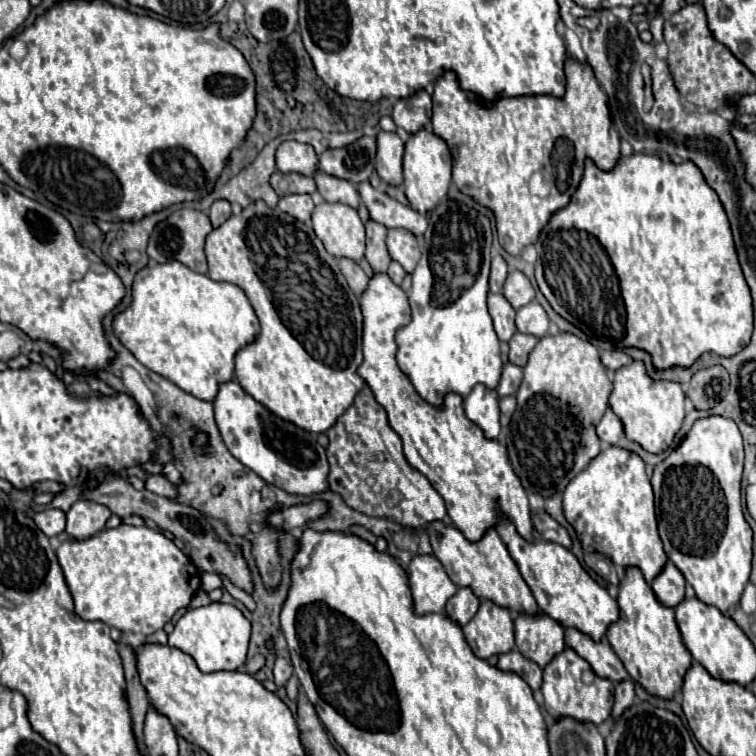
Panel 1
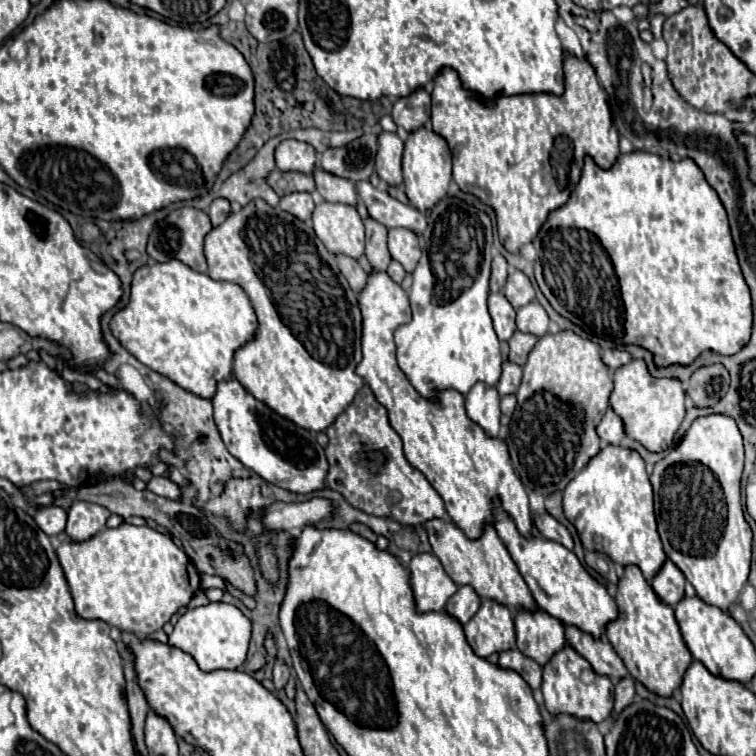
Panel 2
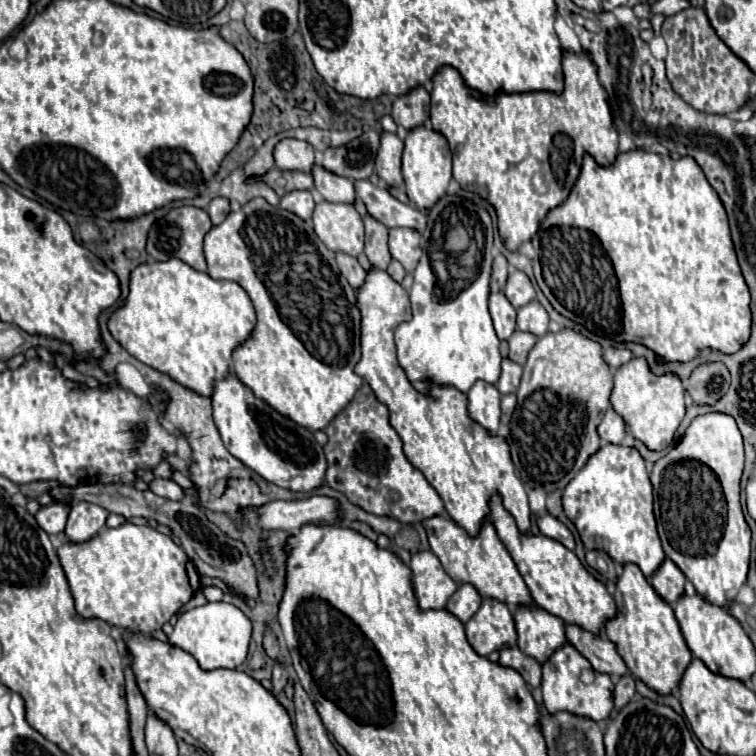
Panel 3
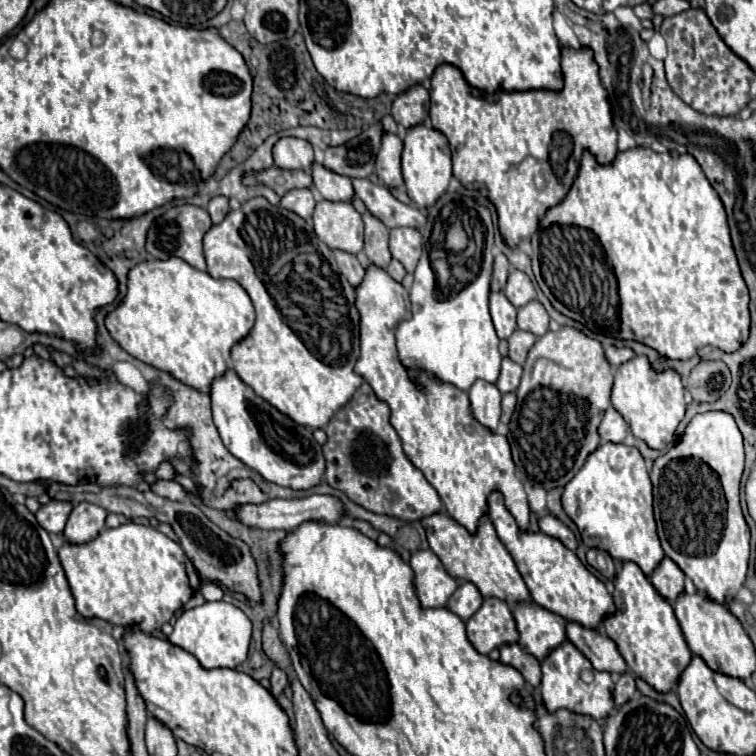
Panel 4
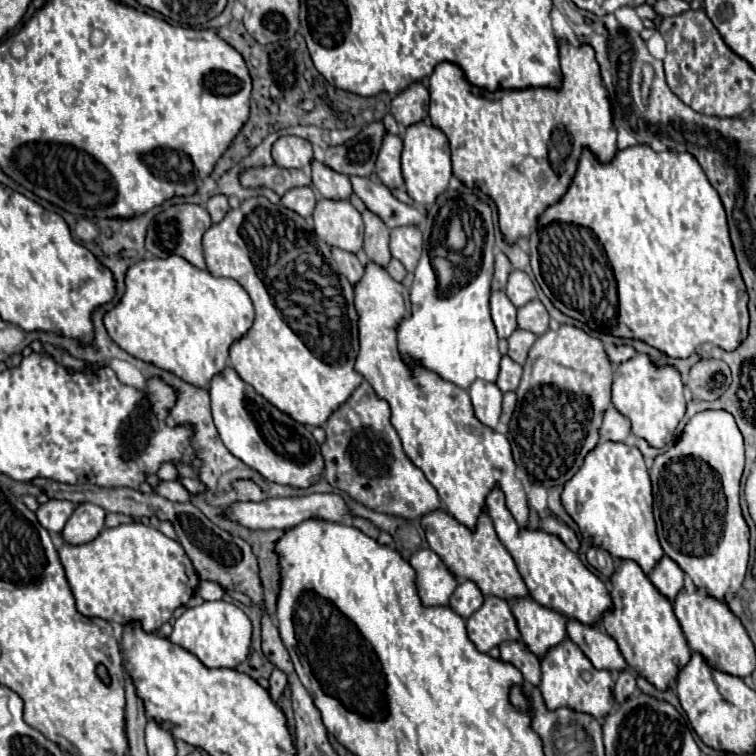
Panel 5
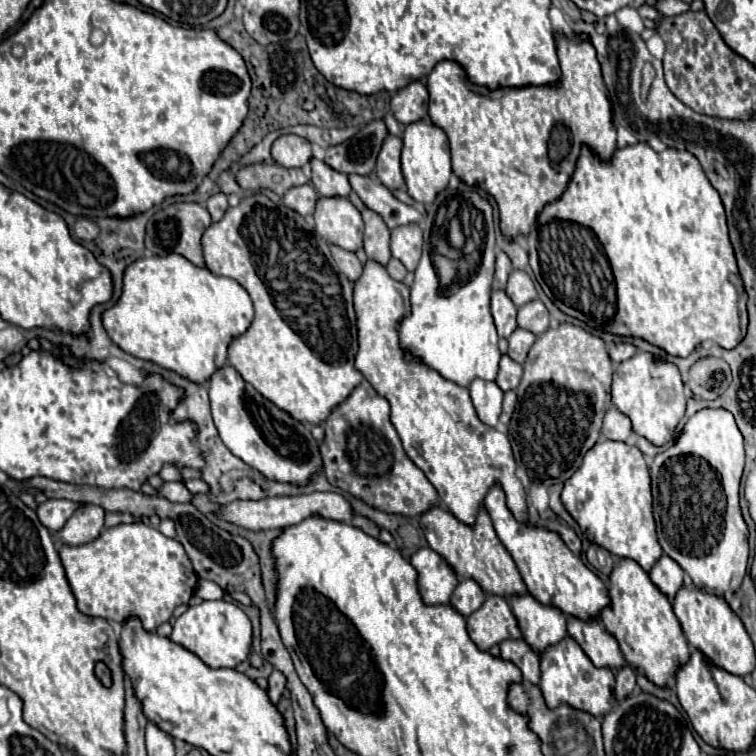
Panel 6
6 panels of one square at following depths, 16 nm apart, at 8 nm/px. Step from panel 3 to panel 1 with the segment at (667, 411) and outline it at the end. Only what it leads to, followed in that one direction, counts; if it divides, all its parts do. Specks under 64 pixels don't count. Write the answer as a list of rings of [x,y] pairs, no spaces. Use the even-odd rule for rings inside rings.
[[[632,360],[628,366],[614,372],[614,390],[610,394],[610,406],[624,424],[624,432],[630,440],[642,444],[644,450],[658,454],[670,448],[676,432],[684,420],[684,392],[674,380],[654,380],[646,374],[644,362]]]

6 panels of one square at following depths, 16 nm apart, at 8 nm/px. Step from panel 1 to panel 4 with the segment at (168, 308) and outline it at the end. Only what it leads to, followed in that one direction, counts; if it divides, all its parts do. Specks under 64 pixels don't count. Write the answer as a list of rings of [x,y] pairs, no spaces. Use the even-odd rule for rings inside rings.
[[[170,256],[166,260],[150,258],[136,264],[128,270],[126,286],[126,296],[104,320],[110,336],[134,358],[170,372],[184,384],[192,384],[192,388],[210,392],[212,380],[216,376],[222,376],[230,366],[228,356],[232,344],[240,342],[254,324],[254,306],[246,290],[234,280],[212,278],[208,272],[190,266],[178,256]]]

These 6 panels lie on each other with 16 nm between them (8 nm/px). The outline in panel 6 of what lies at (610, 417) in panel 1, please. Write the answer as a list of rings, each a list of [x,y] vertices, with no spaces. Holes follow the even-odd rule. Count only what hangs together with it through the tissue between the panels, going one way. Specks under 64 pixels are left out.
[[[610,406],[610,410],[604,416],[602,424],[602,438],[606,440],[628,440],[634,434],[632,422],[626,414],[622,414],[616,406]]]

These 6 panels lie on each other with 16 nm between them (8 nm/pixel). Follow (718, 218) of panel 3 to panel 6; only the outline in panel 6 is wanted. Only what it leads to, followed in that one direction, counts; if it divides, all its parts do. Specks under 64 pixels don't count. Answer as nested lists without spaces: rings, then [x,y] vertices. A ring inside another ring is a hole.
[[[636,142],[624,148],[616,148],[614,156],[610,160],[602,160],[596,152],[592,152],[588,146],[580,148],[580,156],[576,162],[576,170],[562,192],[562,196],[550,204],[546,204],[540,214],[536,216],[536,226],[528,236],[530,240],[530,266],[540,282],[544,294],[552,298],[552,302],[568,316],[574,316],[586,324],[586,328],[592,334],[598,334],[602,330],[608,330],[616,336],[640,336],[648,340],[650,344],[656,344],[664,348],[672,356],[688,356],[700,342],[712,340],[720,344],[722,348],[734,348],[744,336],[748,326],[748,312],[746,312],[746,292],[744,282],[740,280],[740,272],[736,266],[734,250],[728,238],[728,226],[724,216],[724,206],[720,200],[720,194],[712,188],[710,180],[706,178],[700,162],[694,154],[688,150],[676,150],[676,148],[664,148],[662,152],[654,152],[648,142]]]

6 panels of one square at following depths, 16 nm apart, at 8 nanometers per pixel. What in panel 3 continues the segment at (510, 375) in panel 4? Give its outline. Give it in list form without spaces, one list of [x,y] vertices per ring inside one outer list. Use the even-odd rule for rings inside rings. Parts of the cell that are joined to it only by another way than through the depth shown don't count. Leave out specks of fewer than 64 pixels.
[[[504,358],[502,360],[502,374],[496,382],[496,388],[500,390],[500,394],[516,392],[518,384],[520,384],[520,378],[522,378],[522,366],[512,362],[510,358]]]

